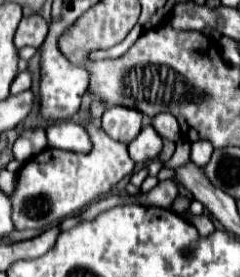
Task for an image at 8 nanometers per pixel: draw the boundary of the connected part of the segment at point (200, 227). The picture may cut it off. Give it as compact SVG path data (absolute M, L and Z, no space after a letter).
M183 213L183 217L189 219L189 223L193 223L201 235L209 235L209 233L215 231L213 221L207 215L189 215L189 213Z

